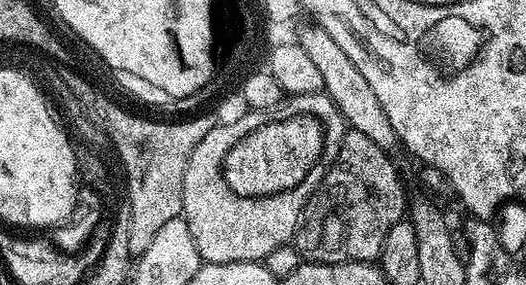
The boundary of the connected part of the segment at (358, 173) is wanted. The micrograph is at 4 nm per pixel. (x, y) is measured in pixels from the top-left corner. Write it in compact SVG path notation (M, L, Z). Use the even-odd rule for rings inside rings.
M349 130L343 135L335 164L327 171L326 180L308 207L301 227L295 234L293 243L304 261L313 264L344 264L354 260L378 261L389 230L393 230L393 226L397 226L397 222L404 219L409 208L409 192L403 189L403 180L395 169L395 163L385 150L381 150L381 146L377 146L377 142L365 138L365 134Z

